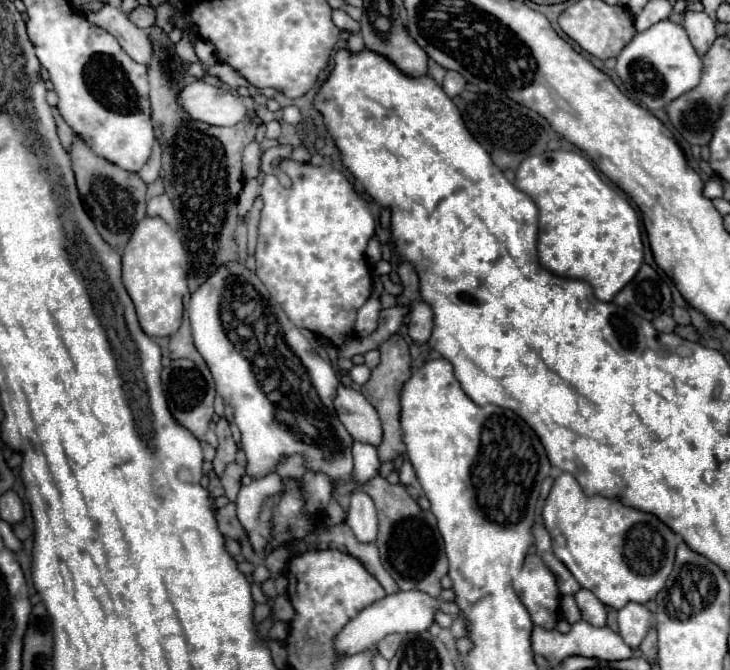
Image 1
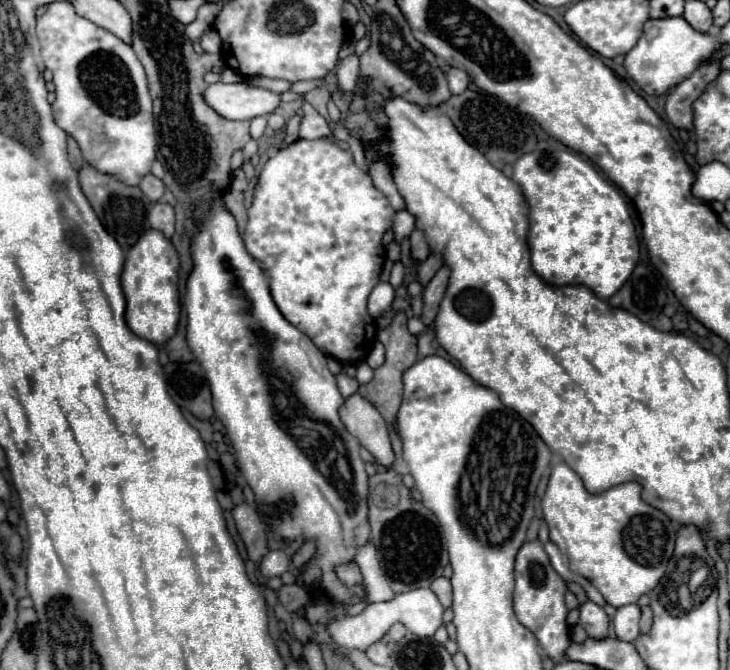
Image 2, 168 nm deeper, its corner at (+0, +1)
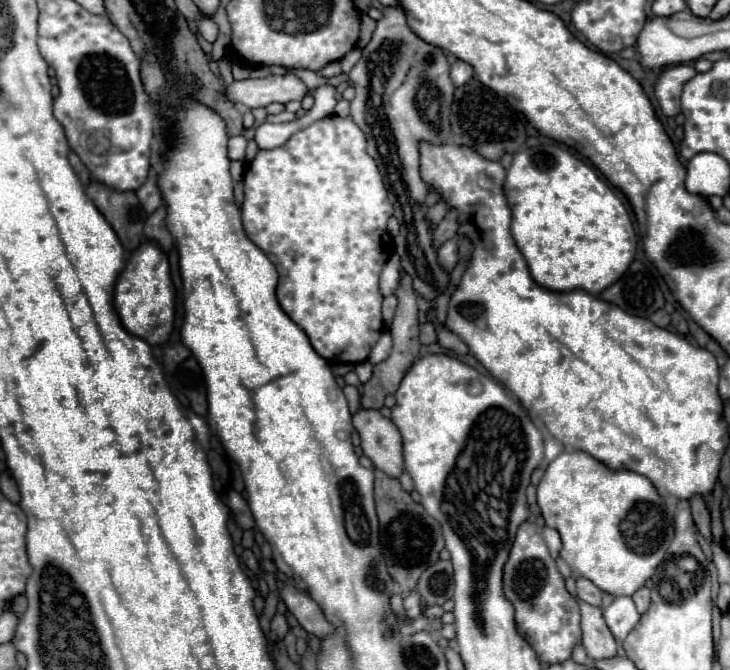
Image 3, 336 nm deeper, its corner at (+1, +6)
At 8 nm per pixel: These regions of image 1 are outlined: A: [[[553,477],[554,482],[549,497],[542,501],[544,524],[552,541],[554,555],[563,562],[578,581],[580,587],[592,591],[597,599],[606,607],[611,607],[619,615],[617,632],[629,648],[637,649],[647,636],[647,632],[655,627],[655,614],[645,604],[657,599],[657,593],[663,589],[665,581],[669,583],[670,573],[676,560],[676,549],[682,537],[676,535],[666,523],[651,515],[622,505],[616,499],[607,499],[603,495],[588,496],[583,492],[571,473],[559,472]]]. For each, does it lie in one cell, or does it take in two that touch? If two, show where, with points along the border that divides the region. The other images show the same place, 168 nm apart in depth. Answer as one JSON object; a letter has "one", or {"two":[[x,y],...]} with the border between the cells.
{"A":{"two":[[644,604],[633,601],[627,602],[616,612]]}}

